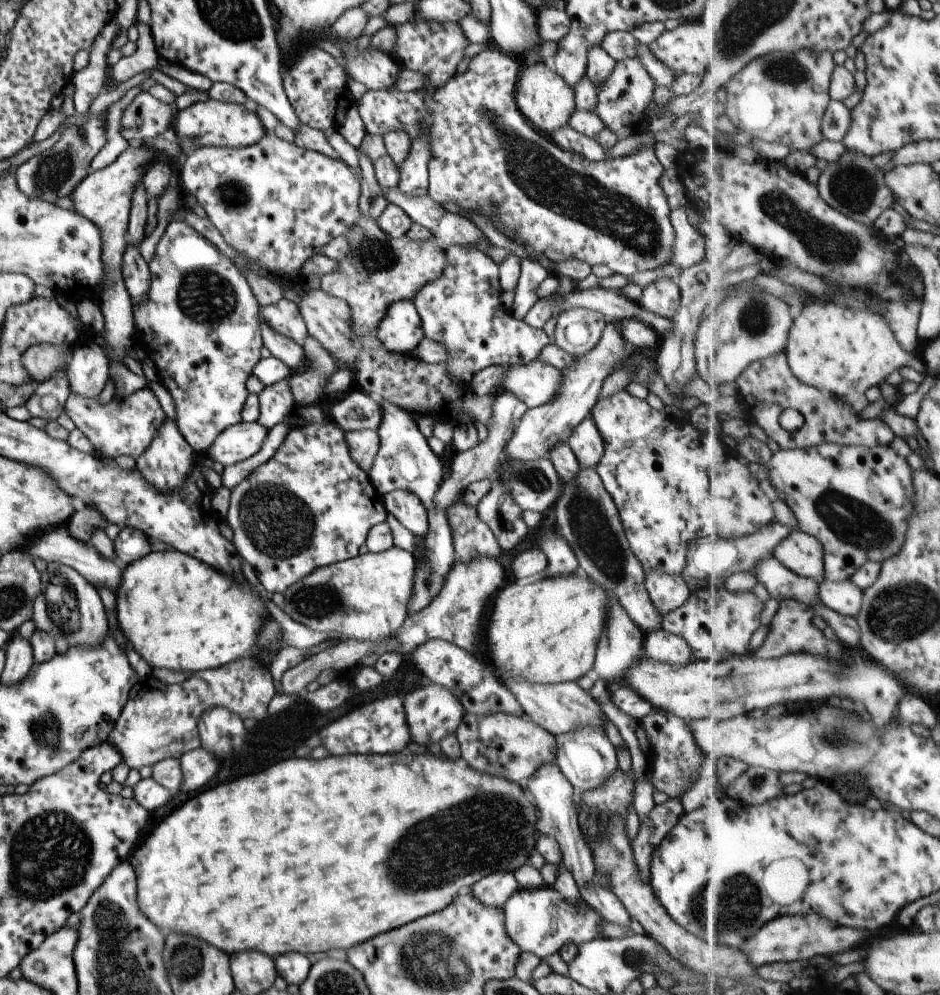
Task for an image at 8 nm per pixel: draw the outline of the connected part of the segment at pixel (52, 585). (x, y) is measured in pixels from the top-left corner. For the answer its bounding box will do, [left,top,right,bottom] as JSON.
[32,562,109,650]

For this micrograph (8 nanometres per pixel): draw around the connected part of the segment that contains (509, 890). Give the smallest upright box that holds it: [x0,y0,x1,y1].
[470,871,519,906]

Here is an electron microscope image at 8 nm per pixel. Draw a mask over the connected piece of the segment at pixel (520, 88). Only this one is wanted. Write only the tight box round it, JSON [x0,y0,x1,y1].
[516,62,577,136]

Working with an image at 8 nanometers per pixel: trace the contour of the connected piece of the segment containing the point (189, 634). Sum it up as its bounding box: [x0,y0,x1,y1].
[115,549,271,674]

